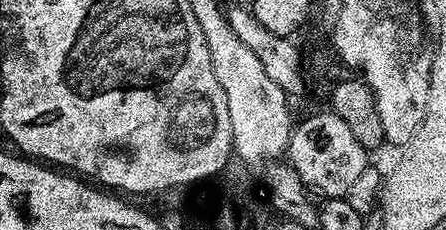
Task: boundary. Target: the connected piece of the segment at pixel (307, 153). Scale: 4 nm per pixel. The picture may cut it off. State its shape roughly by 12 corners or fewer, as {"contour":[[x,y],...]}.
{"contour":[[330,110],[294,125],[286,155],[308,189],[346,197],[368,149]]}

